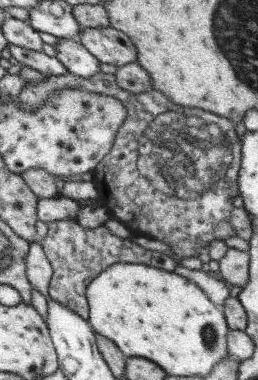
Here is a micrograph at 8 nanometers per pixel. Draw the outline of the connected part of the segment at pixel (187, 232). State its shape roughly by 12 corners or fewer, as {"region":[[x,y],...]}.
{"region":[[112,74],[48,75],[126,118],[92,170],[112,219],[176,263],[235,235],[241,142],[230,120],[122,90]]}

